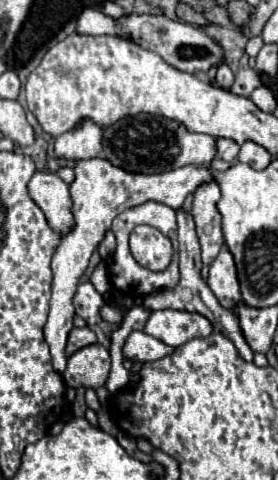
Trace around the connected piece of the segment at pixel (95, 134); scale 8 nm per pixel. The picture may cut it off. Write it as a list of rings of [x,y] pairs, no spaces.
[[[83,119],[71,131],[55,139],[55,153],[57,157],[65,157],[67,161],[91,159],[101,153],[101,139],[103,129],[95,121]]]

